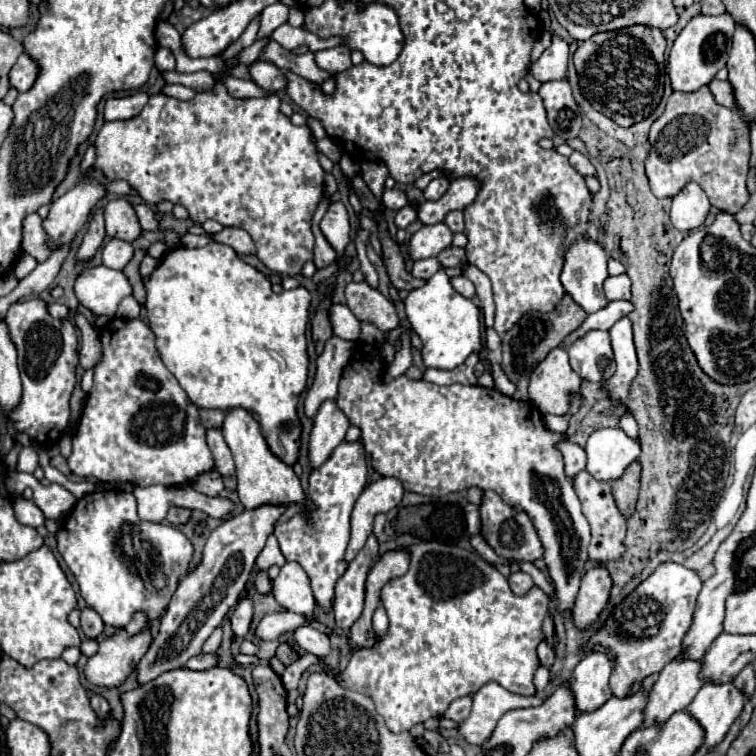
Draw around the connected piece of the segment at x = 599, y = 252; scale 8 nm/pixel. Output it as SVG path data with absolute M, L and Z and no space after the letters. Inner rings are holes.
M592 239L576 241L576 245L568 251L560 281L586 313L594 313L608 305L604 293L606 279L608 269L604 249Z

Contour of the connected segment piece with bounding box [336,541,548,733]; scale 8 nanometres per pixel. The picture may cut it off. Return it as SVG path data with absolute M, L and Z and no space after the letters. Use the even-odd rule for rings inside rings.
M422 541L418 545L412 545L408 547L412 559L410 559L410 569L406 575L402 577L396 577L392 581L388 581L382 589L382 605L388 613L388 619L390 619L390 627L388 627L388 633L384 637L382 643L374 645L372 649L358 649L348 667L336 677L336 681L352 691L358 691L358 693L366 693L368 697L372 697L372 701L376 703L376 711L384 717L386 721L386 727L392 731L392 733L400 733L400 731L408 731L412 725L416 723L424 723L426 719L430 717L442 717L446 711L448 711L448 705L458 699L458 697L464 697L464 695L472 695L476 693L482 685L486 685L488 681L496 681L500 683L502 687L508 687L512 693L518 693L518 695L534 695L534 683L532 683L532 677L534 677L534 671L538 667L538 655L536 655L536 645L544 639L544 633L542 633L542 621L546 617L546 611L548 611L548 597L544 595L544 591L540 591L538 587L534 587L526 597L518 597L512 593L510 585L508 585L508 579L492 565L488 565L486 561L482 561L476 553L468 551L468 549L460 549L460 547L438 547L436 549L436 543L434 541Z

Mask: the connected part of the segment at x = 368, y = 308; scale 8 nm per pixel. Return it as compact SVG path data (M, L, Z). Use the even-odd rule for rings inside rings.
M366 281L350 283L346 287L346 299L352 313L364 321L376 325L380 331L390 331L398 325L398 313L394 303L384 297L378 289L372 289Z

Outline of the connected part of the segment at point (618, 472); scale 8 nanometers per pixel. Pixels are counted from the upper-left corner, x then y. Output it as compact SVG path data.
M598 429L584 447L588 455L586 471L598 481L616 481L624 475L626 467L638 459L640 445L630 439L622 429Z

